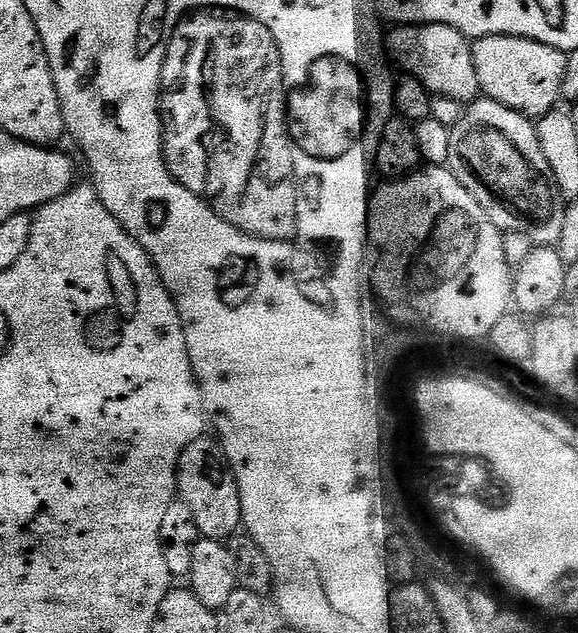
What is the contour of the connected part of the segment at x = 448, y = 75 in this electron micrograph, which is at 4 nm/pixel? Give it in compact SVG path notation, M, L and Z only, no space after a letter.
M426 23L424 25L401 25L396 28L387 47L405 66L404 70L425 83L433 95L457 99L462 104L478 98L481 82L475 73L473 48L470 40L447 23Z

